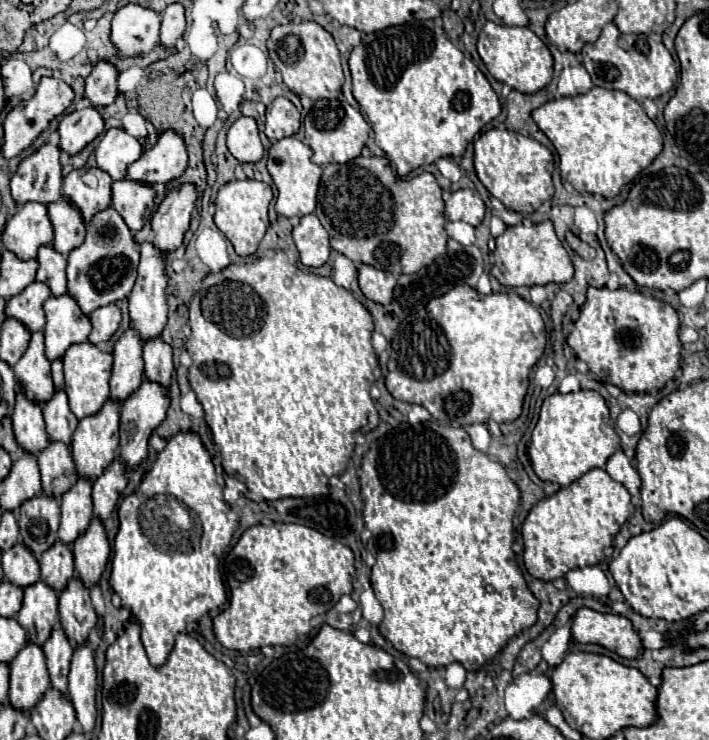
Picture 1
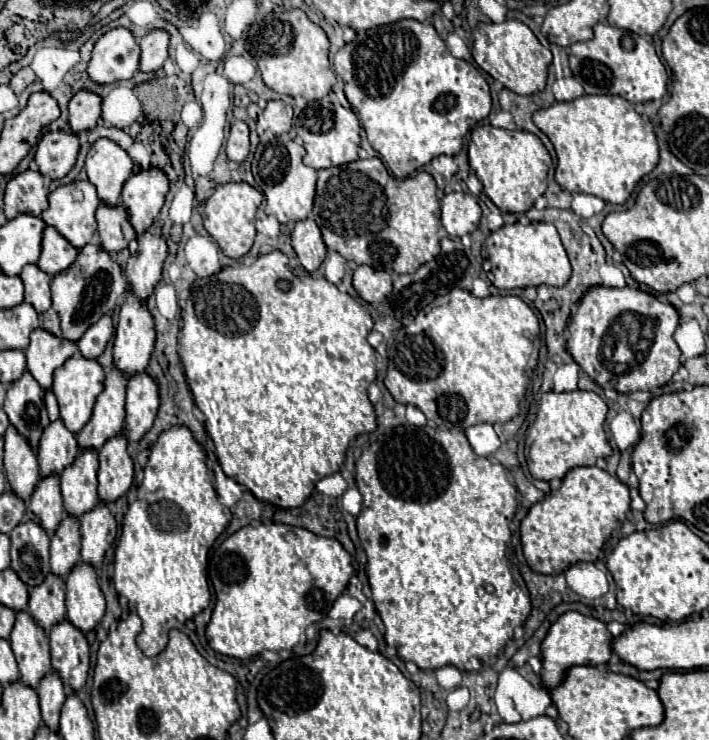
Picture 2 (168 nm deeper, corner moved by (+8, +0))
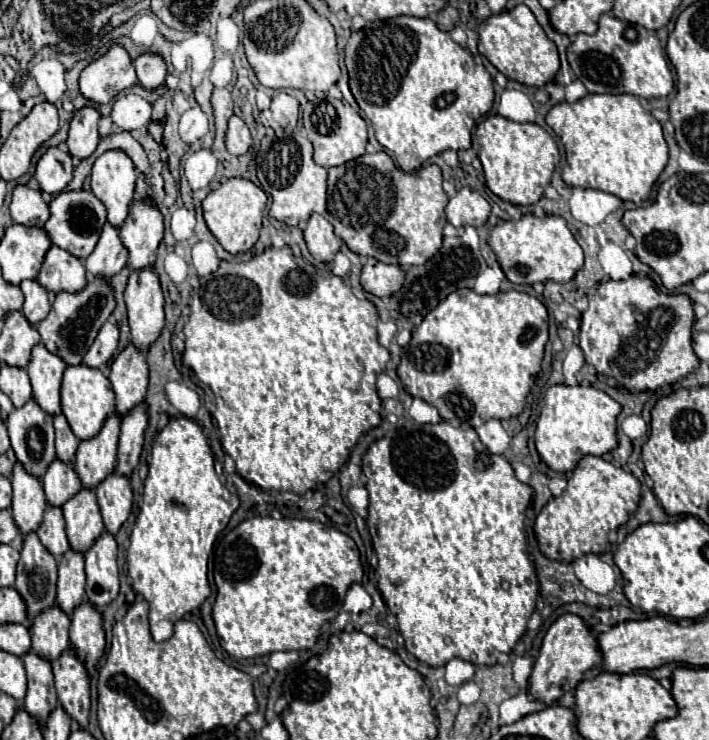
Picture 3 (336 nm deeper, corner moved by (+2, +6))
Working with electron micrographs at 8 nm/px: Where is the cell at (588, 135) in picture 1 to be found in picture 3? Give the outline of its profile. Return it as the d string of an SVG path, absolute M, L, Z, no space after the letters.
M586 94L576 102L560 102L546 114L546 124L560 136L566 153L562 180L568 186L598 188L640 204L668 162L668 146L660 122L632 94Z

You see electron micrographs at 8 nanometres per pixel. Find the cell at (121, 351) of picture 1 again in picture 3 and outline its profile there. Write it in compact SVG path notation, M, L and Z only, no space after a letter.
M114 410L102 424L102 430L90 438L82 440L76 450L76 472L84 486L96 488L116 466L116 450L120 440L122 418Z

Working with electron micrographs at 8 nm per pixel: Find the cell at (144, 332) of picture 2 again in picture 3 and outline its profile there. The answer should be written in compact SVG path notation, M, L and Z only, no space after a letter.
M128 342L110 366L110 382L116 392L116 412L128 414L132 406L144 400L148 388L148 364L144 352Z

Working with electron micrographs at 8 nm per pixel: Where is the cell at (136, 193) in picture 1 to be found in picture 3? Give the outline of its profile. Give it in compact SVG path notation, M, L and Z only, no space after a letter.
M106 222L102 226L102 234L94 252L86 258L86 270L94 276L104 274L106 278L110 278L122 270L126 260L128 260L128 250L122 244L120 230L110 222Z

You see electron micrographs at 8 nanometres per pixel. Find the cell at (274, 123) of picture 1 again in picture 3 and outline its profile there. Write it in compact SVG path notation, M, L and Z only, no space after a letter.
M276 92L272 98L272 106L270 106L274 120L284 128L284 130L292 130L298 122L298 100L288 96L286 92Z

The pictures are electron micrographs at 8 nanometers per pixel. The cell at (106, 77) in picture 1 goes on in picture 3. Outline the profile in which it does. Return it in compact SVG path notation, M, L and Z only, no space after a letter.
M84 106L80 108L72 122L70 122L70 132L68 132L68 152L74 158L88 158L100 140L98 134L98 120L100 114L94 106Z

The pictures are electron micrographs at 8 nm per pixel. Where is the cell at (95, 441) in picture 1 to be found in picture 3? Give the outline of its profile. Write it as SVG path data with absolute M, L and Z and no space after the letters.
M82 488L68 502L64 502L62 512L70 546L78 552L86 552L104 530L96 492L92 488Z

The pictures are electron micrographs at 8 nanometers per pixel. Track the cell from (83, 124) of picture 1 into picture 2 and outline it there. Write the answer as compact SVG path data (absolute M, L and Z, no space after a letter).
M48 132L36 148L36 164L42 176L50 180L64 178L76 162L80 138L72 132Z

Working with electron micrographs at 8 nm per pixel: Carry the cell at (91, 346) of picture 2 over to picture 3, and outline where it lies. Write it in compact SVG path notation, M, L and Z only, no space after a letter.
M108 318L106 324L100 328L94 344L86 352L84 364L102 368L112 358L112 354L116 352L116 348L118 348L118 324L116 324L114 318Z

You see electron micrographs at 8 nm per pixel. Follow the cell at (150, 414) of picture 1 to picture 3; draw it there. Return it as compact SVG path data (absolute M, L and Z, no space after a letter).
M118 470L110 472L104 478L104 482L96 486L96 496L100 502L104 526L108 528L108 532L116 534L130 514L130 506L132 506L130 478L126 474L120 474Z

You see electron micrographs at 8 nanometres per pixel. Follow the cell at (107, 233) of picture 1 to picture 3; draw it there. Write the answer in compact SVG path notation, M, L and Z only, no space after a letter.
M94 276L78 292L62 290L56 294L50 314L38 322L38 332L42 336L42 344L48 350L52 350L54 354L60 354L60 358L64 358L64 362L68 366L80 364L88 346L94 342L98 330L110 318L114 308L116 308L116 298L114 298L114 288L110 284L110 278Z

